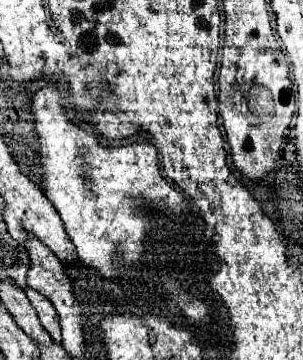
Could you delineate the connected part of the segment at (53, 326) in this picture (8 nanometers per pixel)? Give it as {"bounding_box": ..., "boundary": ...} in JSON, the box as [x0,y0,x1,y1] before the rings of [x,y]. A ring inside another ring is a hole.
{"bounding_box":[25,288,61,344],"boundary":[[[25,288],[25,294],[27,294],[27,298],[29,298],[29,302],[33,304],[33,308],[37,310],[37,316],[39,316],[39,320],[41,320],[41,324],[43,324],[43,328],[49,332],[49,336],[53,338],[53,342],[57,342],[57,344],[61,344],[61,328],[59,328],[59,316],[57,316],[57,312],[55,312],[55,308],[53,308],[53,304],[43,296],[43,294],[39,294],[39,292],[35,292],[33,288]]]}

